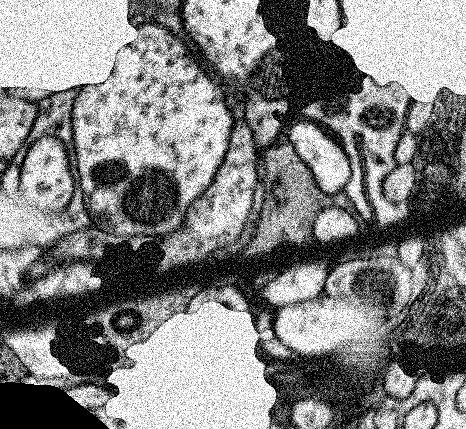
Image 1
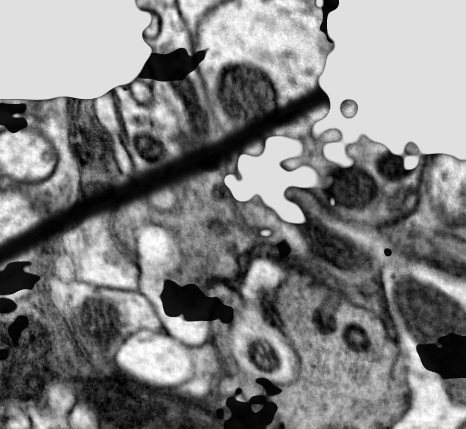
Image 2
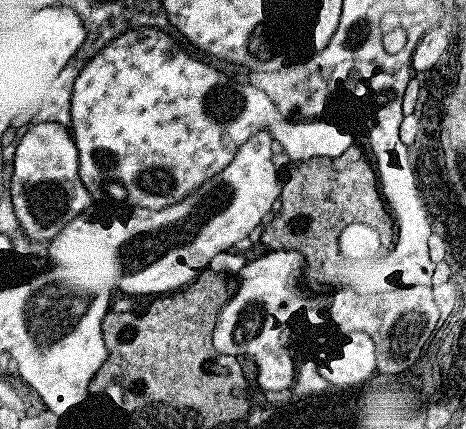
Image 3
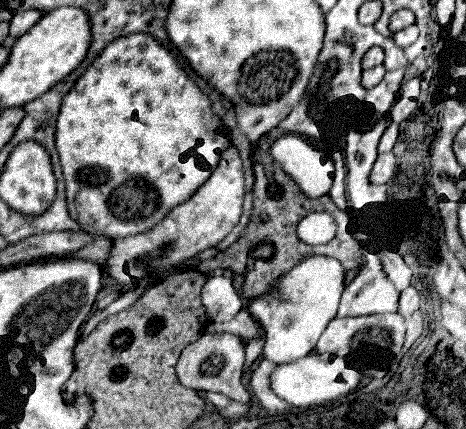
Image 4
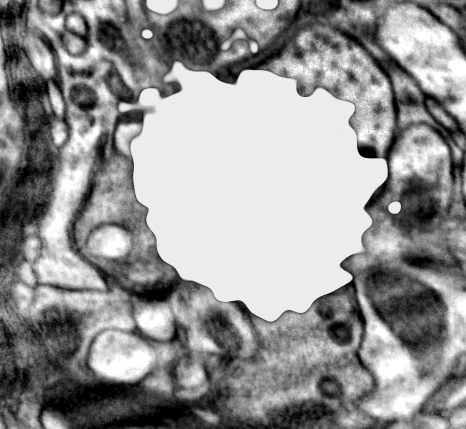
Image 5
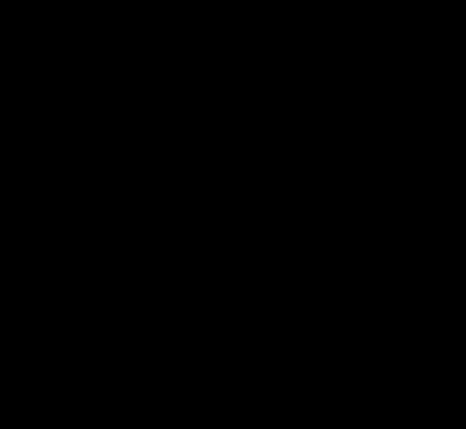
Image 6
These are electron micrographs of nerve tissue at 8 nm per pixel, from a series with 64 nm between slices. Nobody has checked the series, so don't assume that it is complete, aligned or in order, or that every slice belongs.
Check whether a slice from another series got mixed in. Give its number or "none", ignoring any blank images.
none

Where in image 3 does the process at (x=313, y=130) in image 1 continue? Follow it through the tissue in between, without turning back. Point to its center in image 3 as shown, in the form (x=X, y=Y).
(x=144, y=113)

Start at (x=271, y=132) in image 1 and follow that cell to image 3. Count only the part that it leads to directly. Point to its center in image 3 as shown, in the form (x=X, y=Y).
(x=238, y=2)

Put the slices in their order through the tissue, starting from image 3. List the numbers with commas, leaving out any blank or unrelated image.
3, 5, 2, 4, 1

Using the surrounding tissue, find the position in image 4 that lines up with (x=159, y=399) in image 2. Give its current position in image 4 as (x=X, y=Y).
(x=313, y=419)

